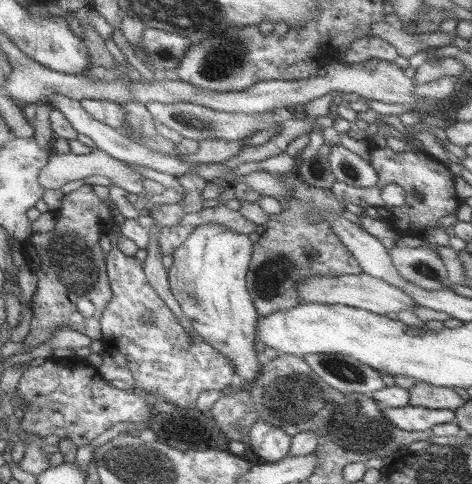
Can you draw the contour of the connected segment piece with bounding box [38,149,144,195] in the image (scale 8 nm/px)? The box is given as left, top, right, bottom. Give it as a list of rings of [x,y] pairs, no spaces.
[[[96,149],[89,154],[55,154],[53,153],[48,160],[45,168],[40,170],[40,176],[38,181],[45,190],[57,190],[63,185],[78,180],[83,180],[91,176],[103,176],[111,181],[111,185],[120,187],[126,192],[131,194],[140,195],[143,193],[143,179],[144,176],[134,171],[134,166],[130,166],[126,163],[118,161],[112,156],[109,156],[106,152]]]

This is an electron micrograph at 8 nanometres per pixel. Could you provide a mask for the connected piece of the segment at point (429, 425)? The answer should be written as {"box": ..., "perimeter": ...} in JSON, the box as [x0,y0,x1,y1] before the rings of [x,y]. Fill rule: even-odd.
{"box":[383,406,455,432],"perimeter":[[[423,406],[384,408],[383,413],[386,422],[408,432],[428,431],[437,425],[455,421],[453,410],[432,410]]]}

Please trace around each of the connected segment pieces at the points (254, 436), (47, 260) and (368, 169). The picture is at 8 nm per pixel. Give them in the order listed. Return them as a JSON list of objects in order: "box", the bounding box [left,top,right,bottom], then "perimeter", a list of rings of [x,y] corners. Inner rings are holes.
[{"box":[247,419,292,462],"perimeter":[[[258,419],[258,421],[252,425],[252,429],[250,429],[247,436],[249,436],[251,440],[248,447],[254,454],[258,454],[260,458],[263,458],[264,462],[278,462],[289,456],[292,436],[286,434],[282,429],[264,423],[262,419]]]},{"box":[21,185,111,347],"perimeter":[[[84,185],[62,198],[55,213],[54,230],[33,233],[21,242],[21,251],[37,276],[36,293],[30,302],[30,332],[22,342],[28,347],[42,344],[60,325],[71,326],[93,340],[101,340],[101,316],[111,299],[106,254],[100,247],[103,207],[92,186]]]},{"box":[327,145,378,188],"perimeter":[[[341,145],[332,146],[327,162],[337,182],[356,188],[371,188],[378,183],[378,174],[371,162],[366,162]]]}]

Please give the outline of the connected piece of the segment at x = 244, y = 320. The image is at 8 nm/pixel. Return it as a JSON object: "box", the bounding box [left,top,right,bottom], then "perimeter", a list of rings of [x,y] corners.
{"box":[167,224,264,387],"perimeter":[[[204,224],[194,228],[183,240],[183,243],[173,250],[173,262],[167,271],[169,286],[178,301],[182,314],[191,322],[194,334],[210,343],[217,353],[220,353],[233,364],[234,370],[243,378],[239,386],[247,387],[258,374],[264,356],[256,352],[256,325],[259,314],[246,288],[246,274],[251,261],[253,242],[248,235],[229,230],[216,224]]]}

